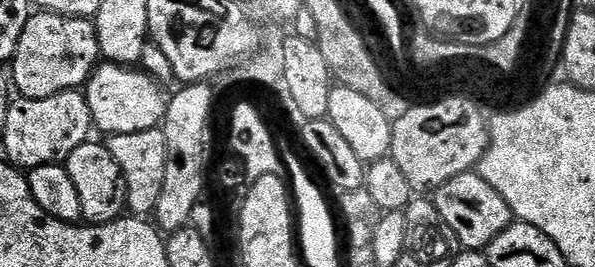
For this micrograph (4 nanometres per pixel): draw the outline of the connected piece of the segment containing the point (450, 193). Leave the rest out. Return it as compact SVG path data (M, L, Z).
M474 170L453 177L453 181L445 181L445 185L433 193L433 202L437 205L437 213L441 213L444 228L458 246L460 243L460 248L468 251L483 251L513 222L505 197L501 197L501 193L497 193L497 189L493 189L493 185L485 182Z

